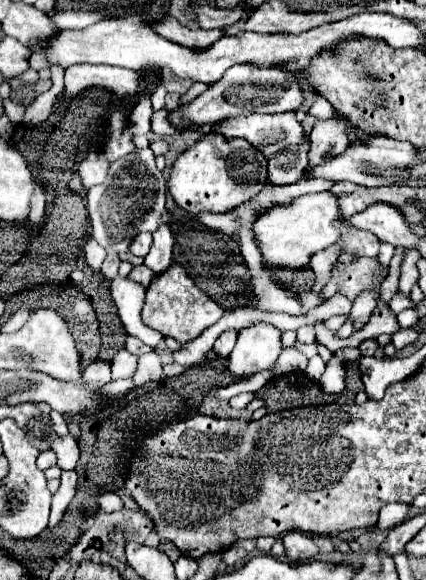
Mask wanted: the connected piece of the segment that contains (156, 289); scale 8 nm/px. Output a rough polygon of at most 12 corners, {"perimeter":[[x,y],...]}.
{"perimeter":[[170,266],[150,282],[148,328],[198,338],[224,310]]}

